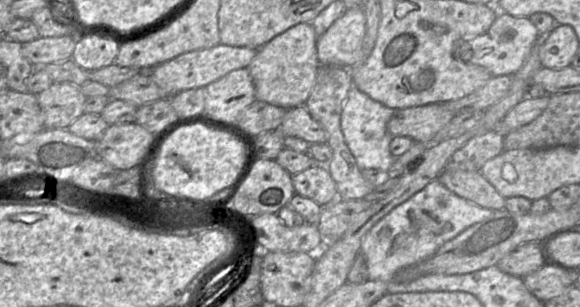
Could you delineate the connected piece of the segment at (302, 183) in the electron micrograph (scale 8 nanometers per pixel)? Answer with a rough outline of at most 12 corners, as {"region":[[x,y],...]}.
{"region":[[323,166],[292,175],[296,194],[320,206],[338,197]]}

